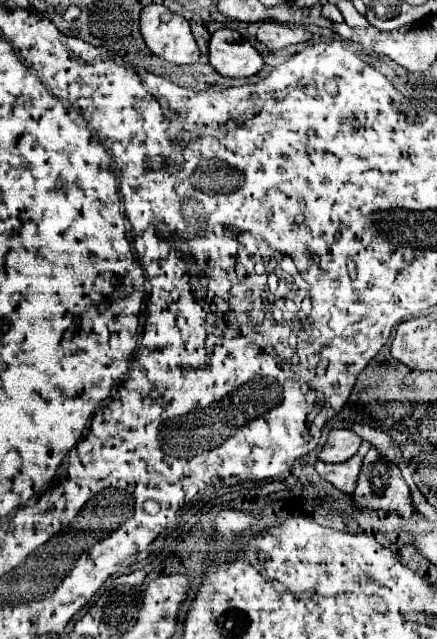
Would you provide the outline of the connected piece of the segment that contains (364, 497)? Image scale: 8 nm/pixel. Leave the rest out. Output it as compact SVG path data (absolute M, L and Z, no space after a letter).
M370 448L368 454L364 456L364 464L360 470L358 486L354 490L354 504L358 508L372 508L372 510L388 510L388 512L398 512L402 518L410 518L414 514L412 506L412 492L408 484L404 482L404 476L400 468L384 458L376 448Z

